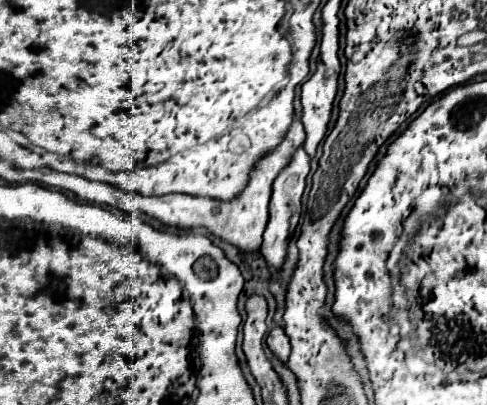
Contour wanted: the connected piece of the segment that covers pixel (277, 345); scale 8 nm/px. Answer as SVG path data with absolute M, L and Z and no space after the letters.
M276 327L276 331L270 331L266 343L268 343L270 351L286 365L288 363L288 355L290 355L290 341L288 341L284 329Z

